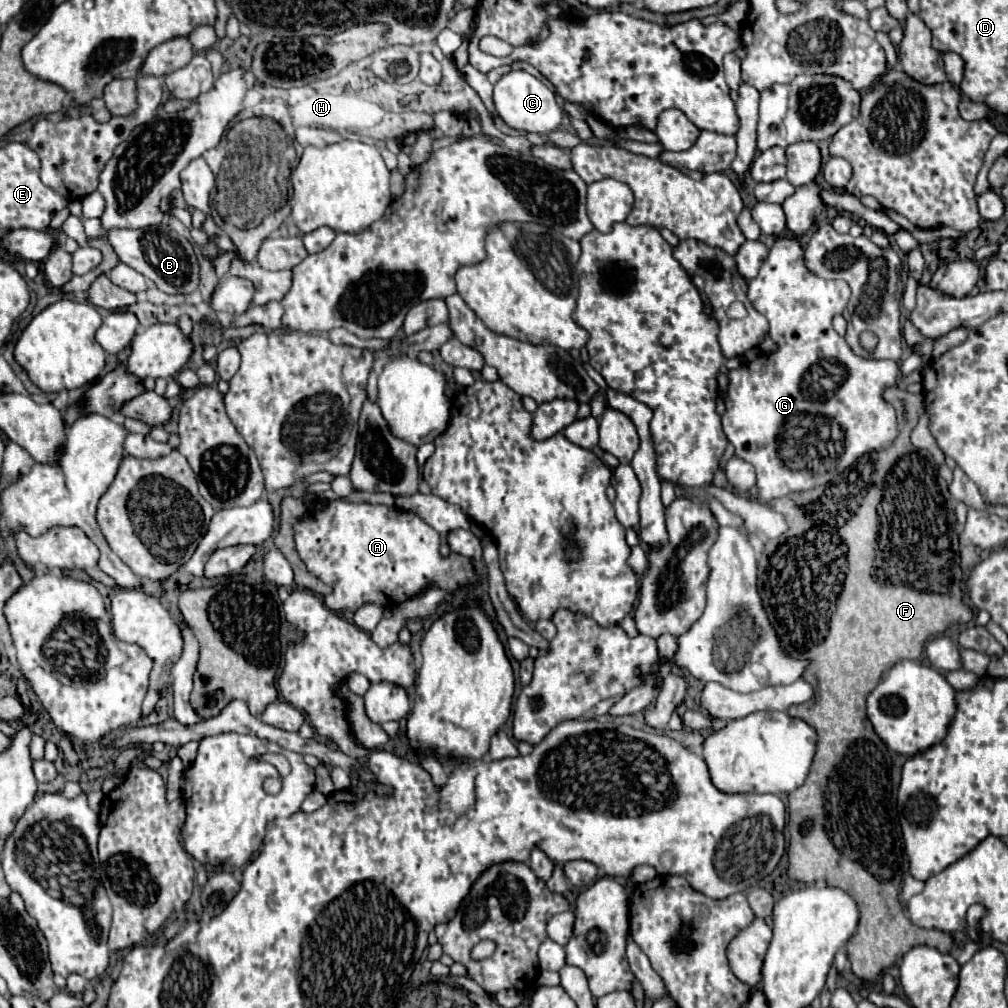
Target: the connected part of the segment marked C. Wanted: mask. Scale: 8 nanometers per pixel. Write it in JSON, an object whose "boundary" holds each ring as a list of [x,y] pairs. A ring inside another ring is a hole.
{"boundary":[[[518,70],[518,72],[508,72],[494,84],[494,104],[498,116],[510,126],[520,132],[536,132],[536,134],[550,134],[558,130],[564,110],[558,106],[554,92],[550,86],[546,86],[542,80],[534,78],[532,74]]]}

